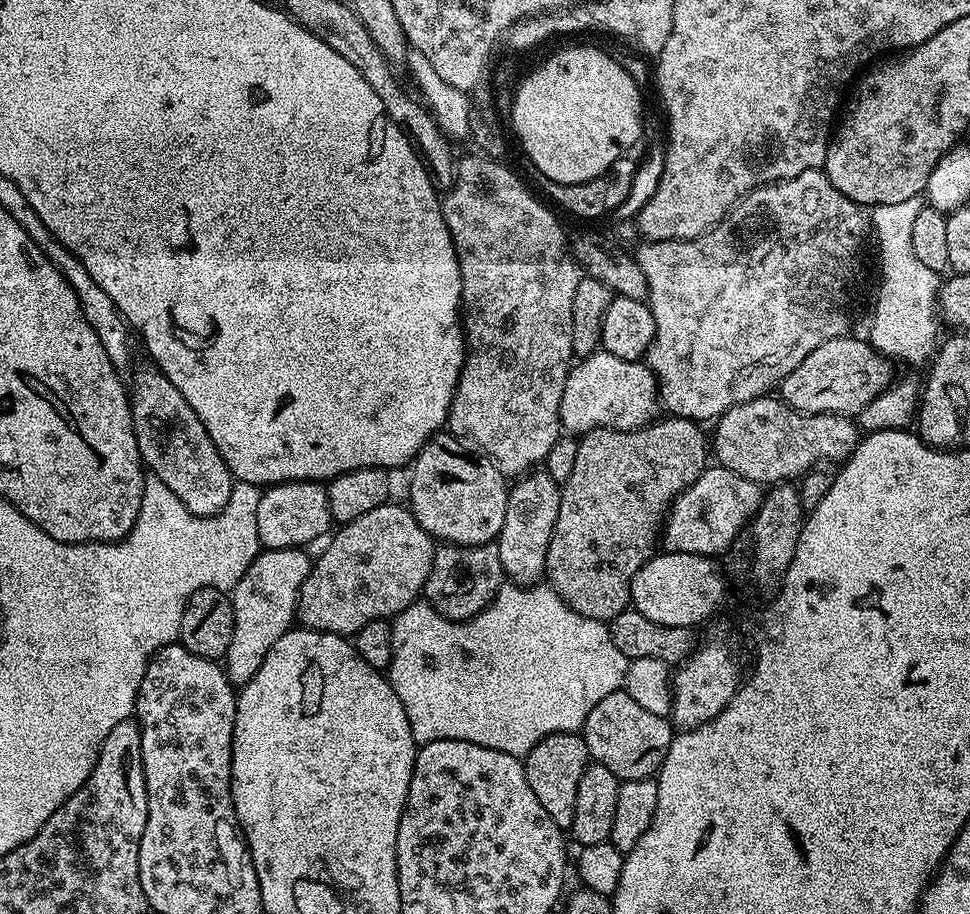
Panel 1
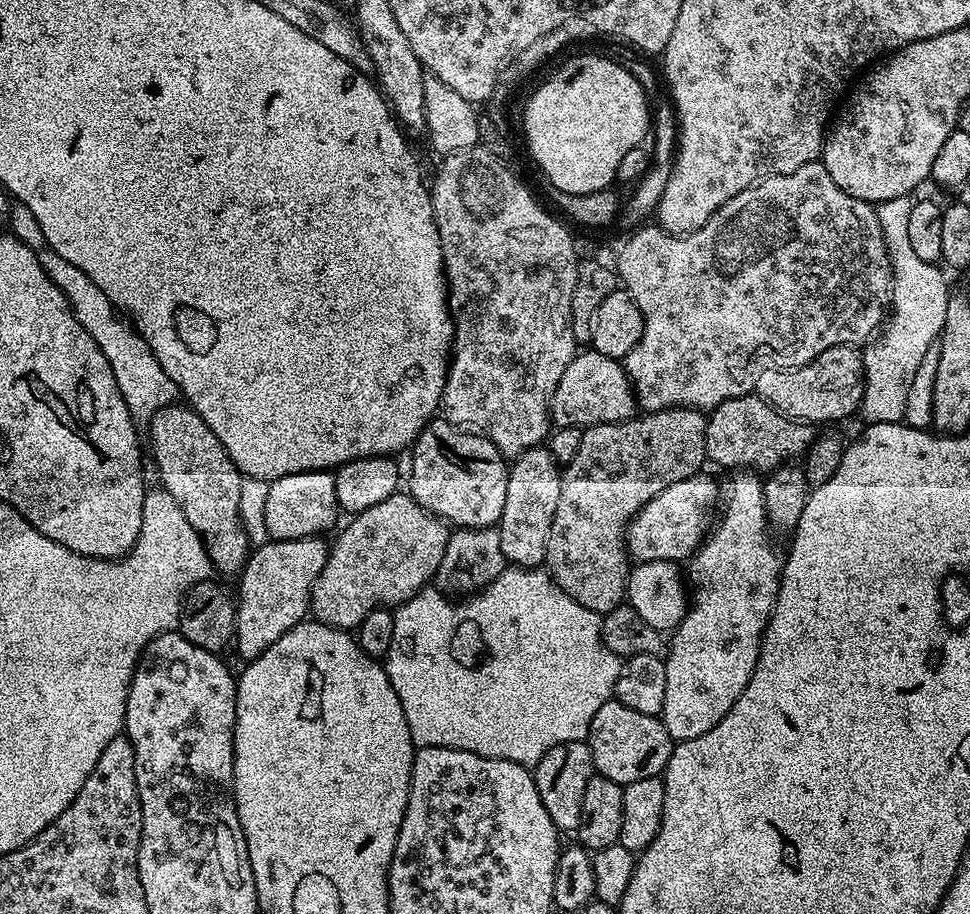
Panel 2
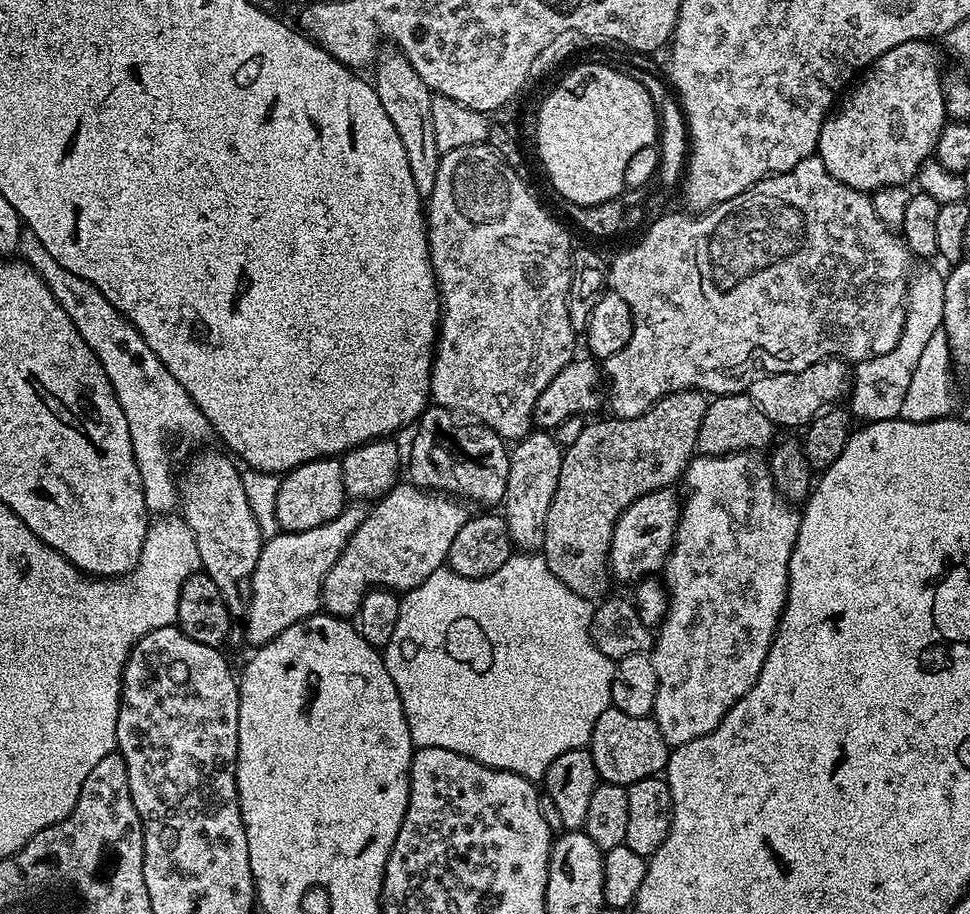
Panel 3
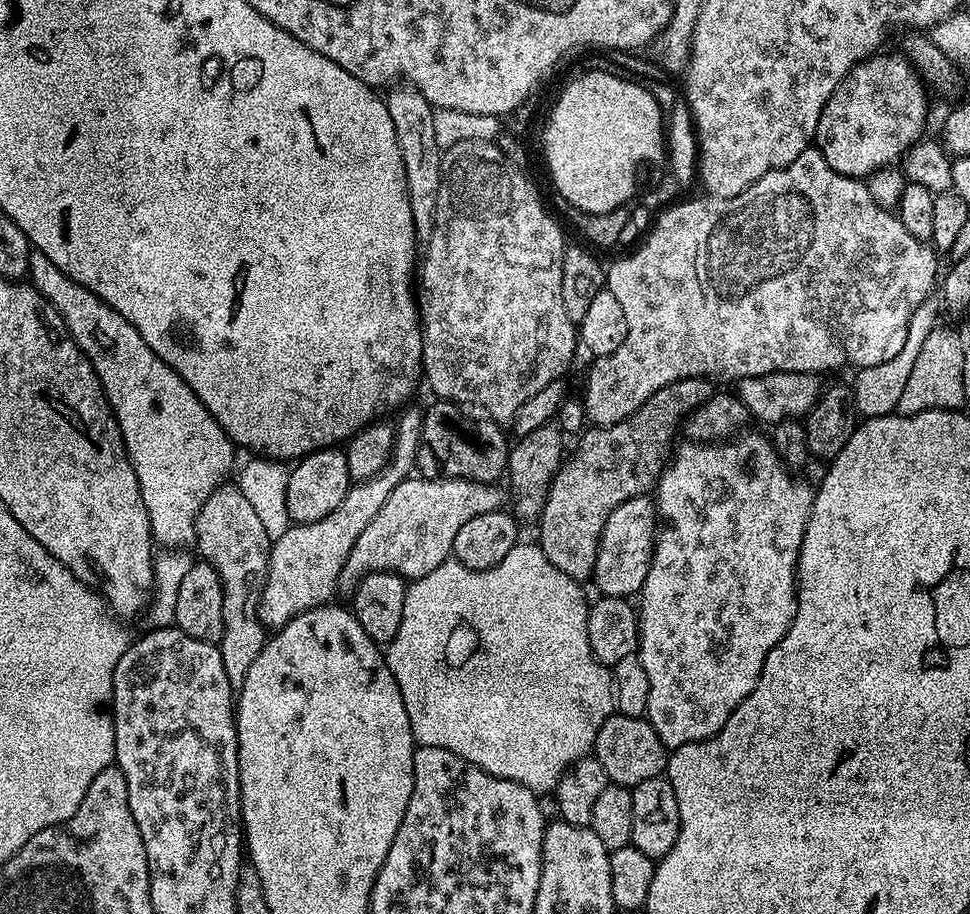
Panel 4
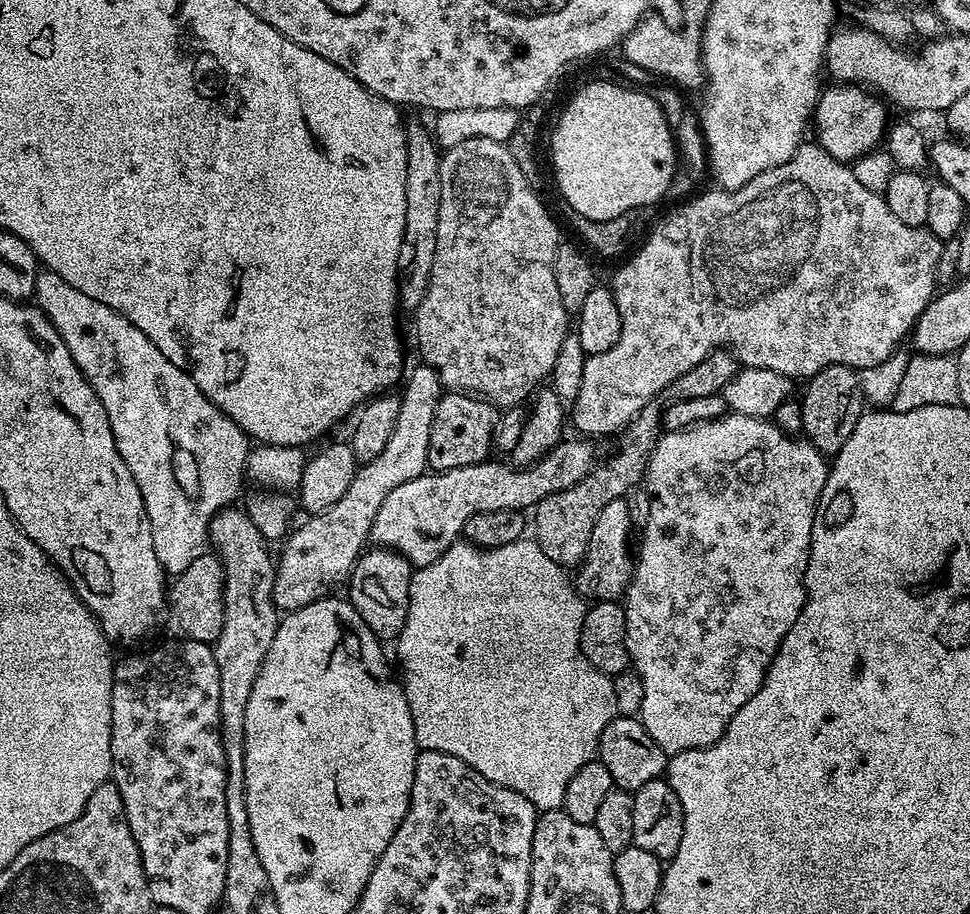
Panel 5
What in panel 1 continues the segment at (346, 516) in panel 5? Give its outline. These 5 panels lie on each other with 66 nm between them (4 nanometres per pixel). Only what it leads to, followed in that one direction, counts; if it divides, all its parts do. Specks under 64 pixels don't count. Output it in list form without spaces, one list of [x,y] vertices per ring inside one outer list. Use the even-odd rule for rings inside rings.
[[[270,548],[261,551],[259,556],[242,574],[240,581],[232,587],[230,599],[234,610],[234,638],[230,638],[230,650],[226,650],[222,661],[222,667],[228,675],[228,681],[233,686],[243,686],[258,674],[258,666],[262,666],[262,658],[270,654],[270,646],[282,638],[288,629],[293,627],[296,620],[296,603],[298,594],[302,590],[302,582],[312,573],[313,557],[307,556],[304,548]]]

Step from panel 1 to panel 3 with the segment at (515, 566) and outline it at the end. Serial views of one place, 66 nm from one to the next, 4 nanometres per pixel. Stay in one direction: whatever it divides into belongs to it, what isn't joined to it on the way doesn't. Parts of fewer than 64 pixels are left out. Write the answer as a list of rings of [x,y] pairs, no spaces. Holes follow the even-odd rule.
[[[533,430],[522,440],[515,441],[508,461],[510,470],[502,501],[502,515],[513,545],[520,552],[539,553],[544,547],[546,510],[558,490],[558,474],[562,470],[564,453],[555,435],[548,430]]]

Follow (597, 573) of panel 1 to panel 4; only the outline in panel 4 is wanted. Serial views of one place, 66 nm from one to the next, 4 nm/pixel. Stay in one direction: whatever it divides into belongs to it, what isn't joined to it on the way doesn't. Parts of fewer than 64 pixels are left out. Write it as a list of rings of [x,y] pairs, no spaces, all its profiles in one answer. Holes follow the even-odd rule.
[[[706,376],[670,382],[670,386],[662,386],[658,394],[651,396],[622,422],[605,428],[589,427],[579,437],[576,453],[573,456],[571,453],[552,477],[548,497],[538,517],[538,543],[558,571],[577,582],[591,577],[606,518],[614,514],[614,506],[622,506],[622,502],[655,489],[673,451],[672,439],[676,432],[678,436],[678,426],[714,395],[712,384],[713,381]]]

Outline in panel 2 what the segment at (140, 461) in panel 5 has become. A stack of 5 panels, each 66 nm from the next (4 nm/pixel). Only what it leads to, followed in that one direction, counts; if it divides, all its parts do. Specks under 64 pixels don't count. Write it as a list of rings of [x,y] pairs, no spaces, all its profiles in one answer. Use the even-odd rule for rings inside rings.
[[[13,203],[6,224],[11,235],[17,236],[26,246],[30,246],[30,250],[36,252],[42,270],[46,270],[54,286],[58,286],[58,290],[66,294],[74,318],[82,322],[82,330],[86,330],[86,334],[90,334],[90,338],[98,342],[98,350],[106,354],[106,362],[110,362],[110,370],[114,370],[118,390],[122,390],[122,398],[126,398],[126,406],[133,420],[147,422],[159,408],[175,405],[178,400],[176,383],[168,377],[166,370],[162,370],[162,366],[158,366],[158,358],[154,358],[148,343],[114,307],[110,298],[106,298],[106,294],[102,294],[102,290],[98,290],[98,286],[94,286],[94,282],[90,282],[90,278],[86,278],[86,274],[78,270],[78,266],[66,262],[66,258],[62,258],[62,254],[58,254],[58,250],[54,250],[50,242],[46,242],[42,226],[38,226],[38,218],[30,214],[28,207]]]

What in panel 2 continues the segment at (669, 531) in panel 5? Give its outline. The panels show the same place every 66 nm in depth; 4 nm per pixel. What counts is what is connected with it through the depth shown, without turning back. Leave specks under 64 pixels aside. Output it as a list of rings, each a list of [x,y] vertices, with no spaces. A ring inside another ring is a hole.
[[[736,470],[729,476],[732,477],[718,488],[719,515],[715,517],[704,543],[687,561],[686,576],[694,591],[690,596],[688,613],[671,633],[663,657],[666,696],[659,717],[674,742],[698,738],[706,734],[706,730],[714,730],[714,726],[726,718],[734,702],[738,702],[756,669],[760,644],[764,641],[764,627],[772,616],[780,589],[782,556],[776,553],[768,537],[770,528],[764,515],[764,485],[761,477],[751,470]]]

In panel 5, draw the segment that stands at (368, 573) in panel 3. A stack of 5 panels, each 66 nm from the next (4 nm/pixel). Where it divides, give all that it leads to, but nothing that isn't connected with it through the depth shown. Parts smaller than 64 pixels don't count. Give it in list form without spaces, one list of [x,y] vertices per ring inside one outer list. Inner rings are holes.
[[[561,439],[543,459],[527,466],[513,467],[511,463],[485,462],[462,466],[435,474],[425,474],[394,486],[378,509],[372,523],[371,543],[378,548],[390,548],[405,556],[413,569],[438,562],[442,554],[461,539],[464,524],[482,510],[532,510],[550,494],[570,490],[597,467],[596,448],[591,439]]]

